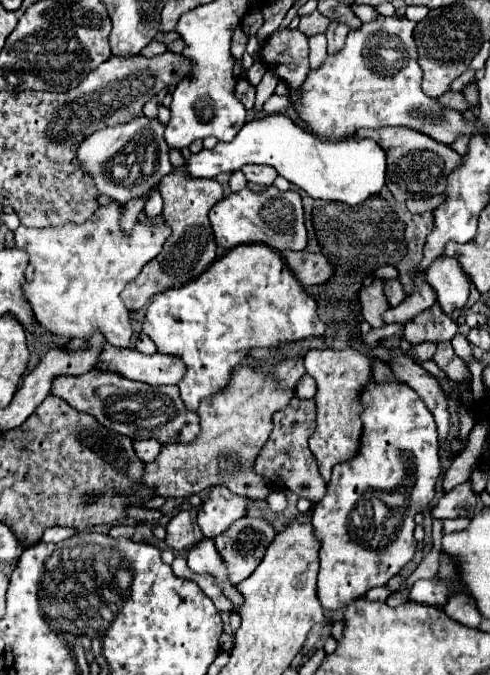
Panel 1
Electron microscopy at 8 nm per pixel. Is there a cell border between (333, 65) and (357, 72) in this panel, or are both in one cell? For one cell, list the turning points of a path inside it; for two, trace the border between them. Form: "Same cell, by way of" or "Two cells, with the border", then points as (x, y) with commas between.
Same cell, by way of (346, 64)

